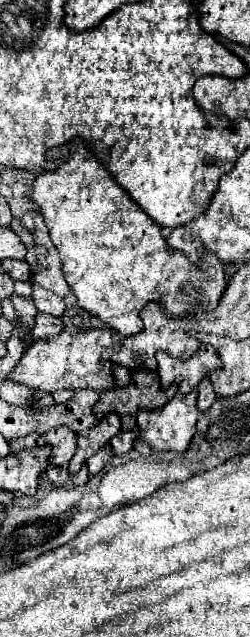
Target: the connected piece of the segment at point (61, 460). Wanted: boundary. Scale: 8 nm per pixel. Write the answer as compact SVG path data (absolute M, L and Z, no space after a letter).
M52 428L50 432L44 432L38 438L38 444L52 446L52 466L66 466L76 452L76 434L70 432L70 428Z

